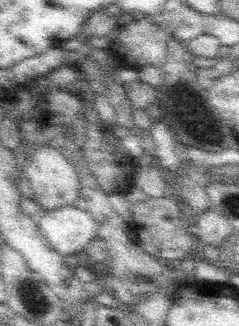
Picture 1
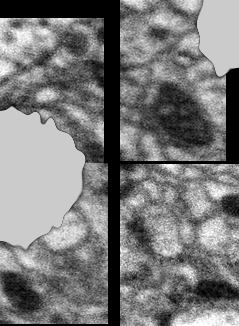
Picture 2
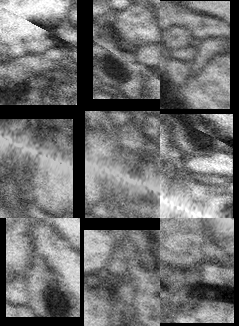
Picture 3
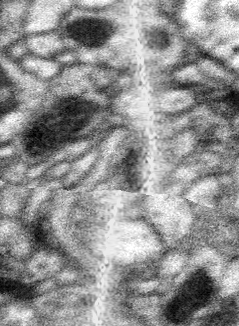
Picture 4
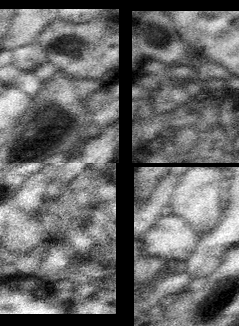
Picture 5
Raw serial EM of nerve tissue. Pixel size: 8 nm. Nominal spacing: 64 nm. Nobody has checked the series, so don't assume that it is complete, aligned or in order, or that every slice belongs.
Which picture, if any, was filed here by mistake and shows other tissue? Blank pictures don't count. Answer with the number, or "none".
none

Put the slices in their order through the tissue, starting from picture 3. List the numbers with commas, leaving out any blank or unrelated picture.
3, 1, 2, 5, 4

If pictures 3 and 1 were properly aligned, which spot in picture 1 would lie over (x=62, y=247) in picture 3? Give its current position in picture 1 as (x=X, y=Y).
(x=39, y=248)

